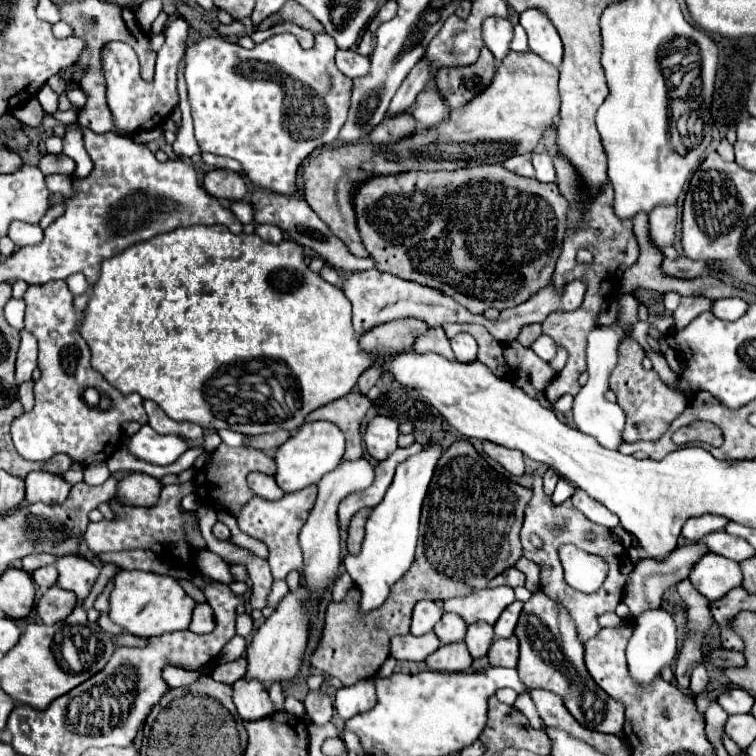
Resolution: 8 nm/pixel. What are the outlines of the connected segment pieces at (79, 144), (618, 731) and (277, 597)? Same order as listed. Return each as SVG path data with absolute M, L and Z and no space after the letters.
M80 128L68 129L62 138L63 153L76 162L74 176L88 176L92 164L88 164L88 153L84 147L84 140Z
M542 590L534 592L534 596L524 602L514 634L520 642L516 670L526 688L544 688L558 694L564 700L568 712L584 728L622 736L624 706L612 700L604 690L600 690L594 678L588 676L584 664L584 646L578 642L576 632L572 632L568 640L568 614L558 602L552 602Z
M274 580L272 590L270 590L270 594L268 594L268 606L274 608L276 602L280 602L286 594L288 594L288 586L286 586L286 582L284 582L284 580Z

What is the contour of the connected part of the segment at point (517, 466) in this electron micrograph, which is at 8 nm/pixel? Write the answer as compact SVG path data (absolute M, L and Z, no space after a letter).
M484 442L484 452L490 458L494 458L496 462L500 462L510 474L514 474L514 476L524 474L524 456L520 454L520 450L510 450L510 448L504 448L494 442Z

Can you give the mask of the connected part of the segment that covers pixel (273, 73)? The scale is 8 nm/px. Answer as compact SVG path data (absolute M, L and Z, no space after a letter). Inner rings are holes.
M326 32L316 34L316 44L310 50L300 48L292 34L272 36L266 42L256 44L252 50L228 42L222 36L194 42L184 56L184 78L194 118L194 136L200 150L238 160L256 188L300 198L302 190L296 184L296 174L302 160L306 160L318 146L332 144L338 138L350 106L352 80L336 68L336 50L334 38Z

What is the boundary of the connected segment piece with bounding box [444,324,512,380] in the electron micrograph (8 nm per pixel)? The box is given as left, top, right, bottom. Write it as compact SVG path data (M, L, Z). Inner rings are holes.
M448 324L448 326L444 326L444 330L446 330L448 338L456 336L456 332L472 334L478 342L480 362L484 366L488 366L498 378L506 378L506 380L512 378L512 370L502 358L502 344L496 338L492 338L488 334L488 330L484 330L484 326L478 326L478 324Z

